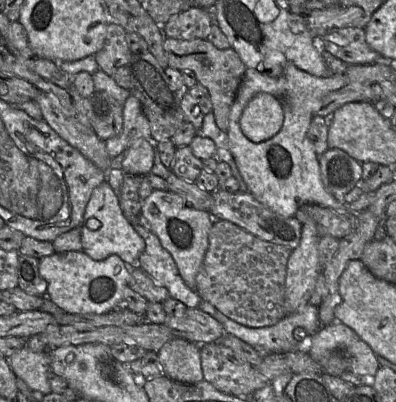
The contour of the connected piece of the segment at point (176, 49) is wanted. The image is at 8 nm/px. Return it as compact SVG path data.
M166 37L163 47L170 67L179 71L194 72L197 83L207 88L211 97L212 113L216 125L220 130L226 132L230 110L247 69L237 52L232 47L220 50L208 40L202 39L180 40Z

